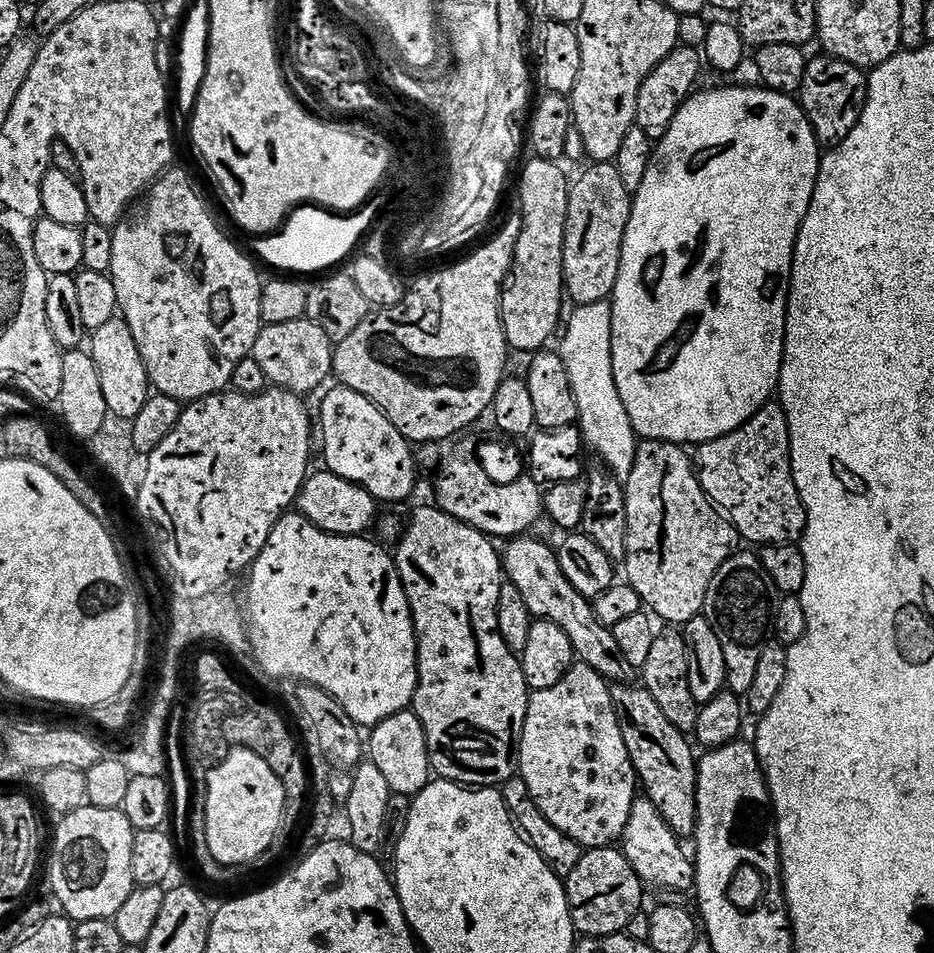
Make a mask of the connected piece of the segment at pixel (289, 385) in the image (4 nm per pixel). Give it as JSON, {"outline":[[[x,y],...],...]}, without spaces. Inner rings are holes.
{"outline":[[[305,318],[294,322],[264,324],[252,356],[258,366],[262,366],[262,374],[266,374],[269,385],[285,392],[305,394],[304,392],[312,392],[315,388],[323,389],[329,383],[327,380],[328,376],[330,380],[333,375],[332,363],[336,350],[330,334],[326,334],[326,330],[322,330],[322,326],[313,320]]]}

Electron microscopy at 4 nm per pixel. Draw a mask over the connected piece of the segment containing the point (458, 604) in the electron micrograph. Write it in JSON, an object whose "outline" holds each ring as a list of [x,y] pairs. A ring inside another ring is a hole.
{"outline":[[[431,507],[420,508],[413,514],[412,525],[406,528],[394,551],[416,627],[420,677],[410,708],[420,720],[424,741],[428,744],[428,763],[439,779],[477,789],[496,788],[518,772],[518,748],[514,743],[518,716],[512,713],[512,700],[519,698],[519,688],[522,688],[521,661],[499,632],[502,556],[485,533],[440,511],[439,507]]]}

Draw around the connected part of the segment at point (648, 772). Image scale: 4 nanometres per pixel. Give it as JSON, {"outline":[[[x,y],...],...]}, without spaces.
{"outline":[[[616,686],[612,688],[612,699],[622,717],[622,731],[630,757],[638,775],[648,787],[648,796],[653,800],[664,821],[681,838],[687,838],[696,828],[696,777],[698,764],[692,761],[689,737],[679,732],[662,714],[662,706],[654,702],[643,686]]]}

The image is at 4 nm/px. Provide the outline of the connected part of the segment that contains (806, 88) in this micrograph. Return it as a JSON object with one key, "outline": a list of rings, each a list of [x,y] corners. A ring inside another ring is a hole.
{"outline":[[[823,58],[807,61],[802,97],[802,108],[812,125],[816,139],[821,145],[841,143],[842,137],[851,132],[860,119],[862,105],[866,100],[866,76],[854,63]]]}

